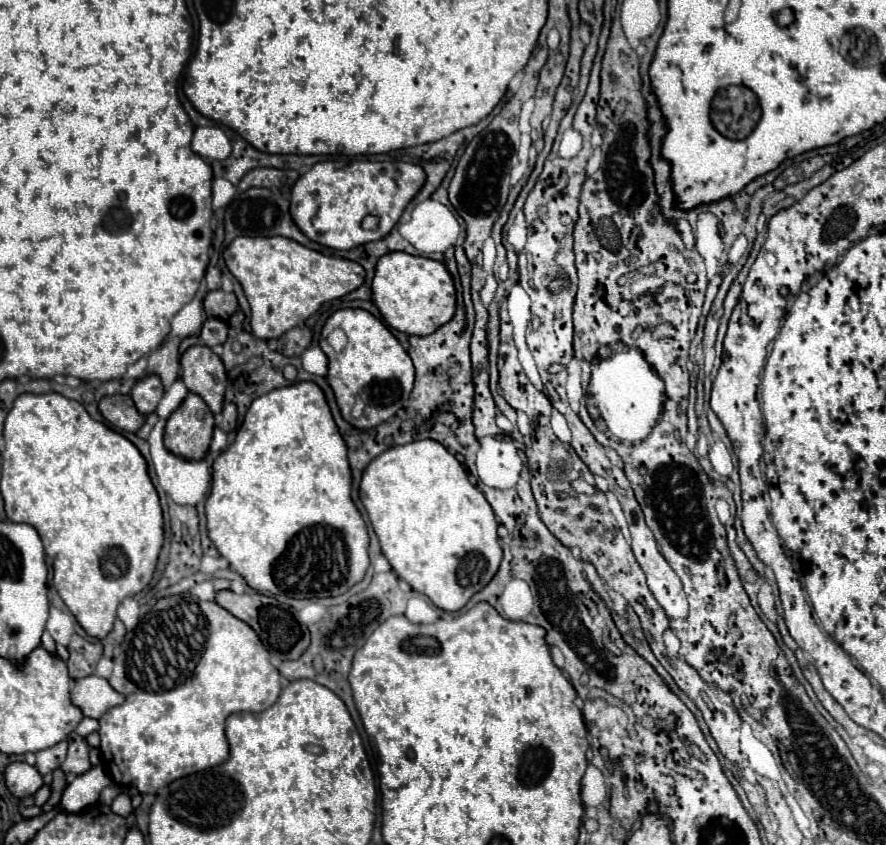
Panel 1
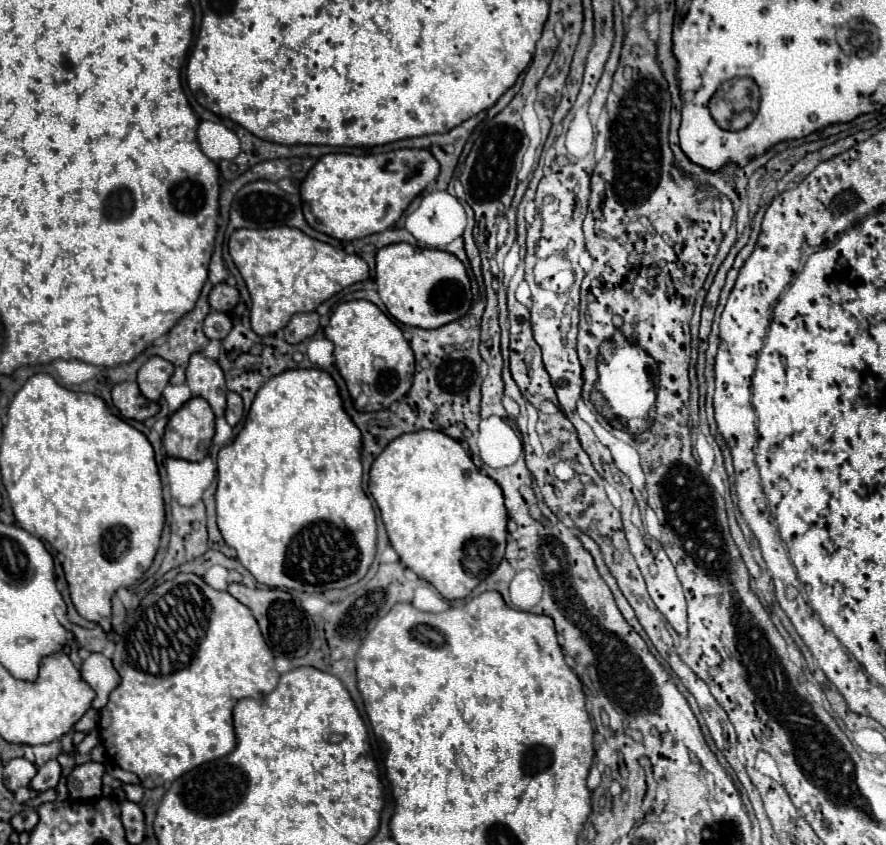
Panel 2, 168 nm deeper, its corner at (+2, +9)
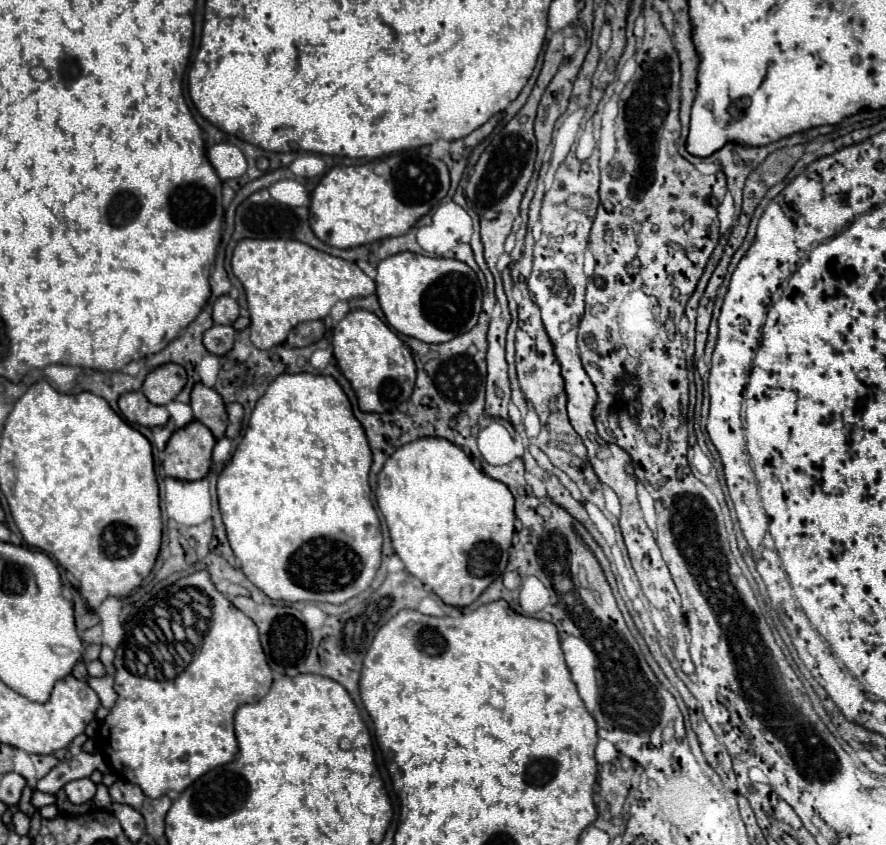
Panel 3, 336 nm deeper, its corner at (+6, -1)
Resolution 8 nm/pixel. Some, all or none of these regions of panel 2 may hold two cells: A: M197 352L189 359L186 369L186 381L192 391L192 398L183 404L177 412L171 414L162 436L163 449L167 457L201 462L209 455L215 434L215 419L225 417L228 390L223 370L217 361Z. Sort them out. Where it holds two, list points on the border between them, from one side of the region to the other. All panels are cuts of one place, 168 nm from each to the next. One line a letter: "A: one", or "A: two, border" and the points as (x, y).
A: two, border (192, 397), (201, 397), (216, 417)

